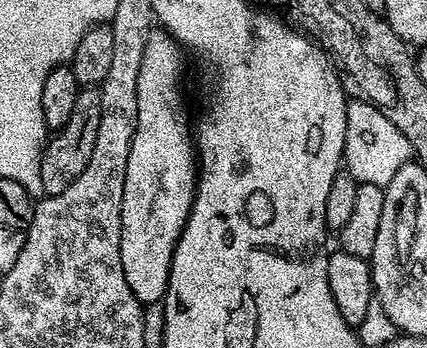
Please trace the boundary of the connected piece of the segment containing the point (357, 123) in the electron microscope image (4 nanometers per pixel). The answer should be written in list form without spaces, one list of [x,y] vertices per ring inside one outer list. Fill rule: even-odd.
[[[350,99],[349,129],[345,135],[344,167],[357,180],[358,184],[374,184],[384,188],[395,178],[399,166],[410,163],[411,149],[409,140],[401,133],[397,123],[389,121],[382,109],[369,104],[368,99]]]

